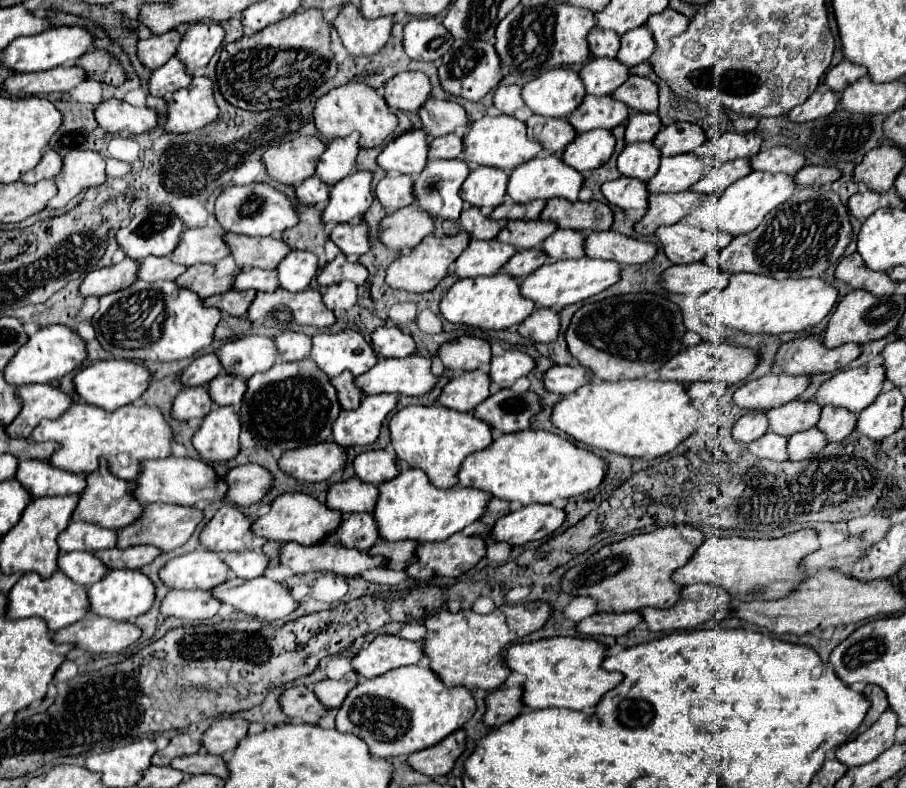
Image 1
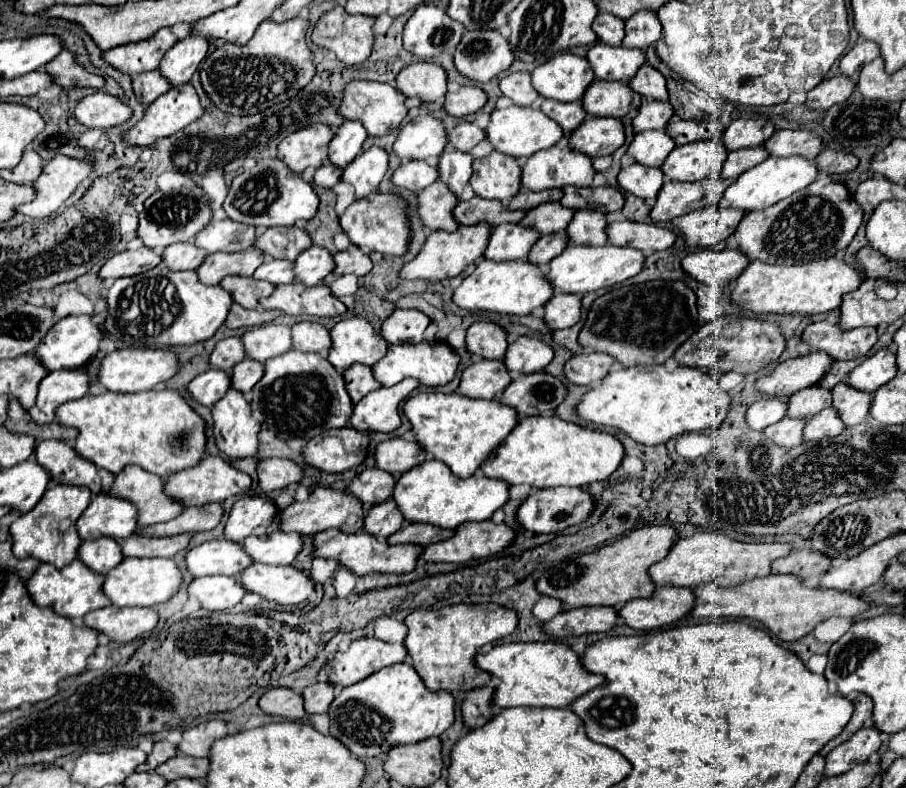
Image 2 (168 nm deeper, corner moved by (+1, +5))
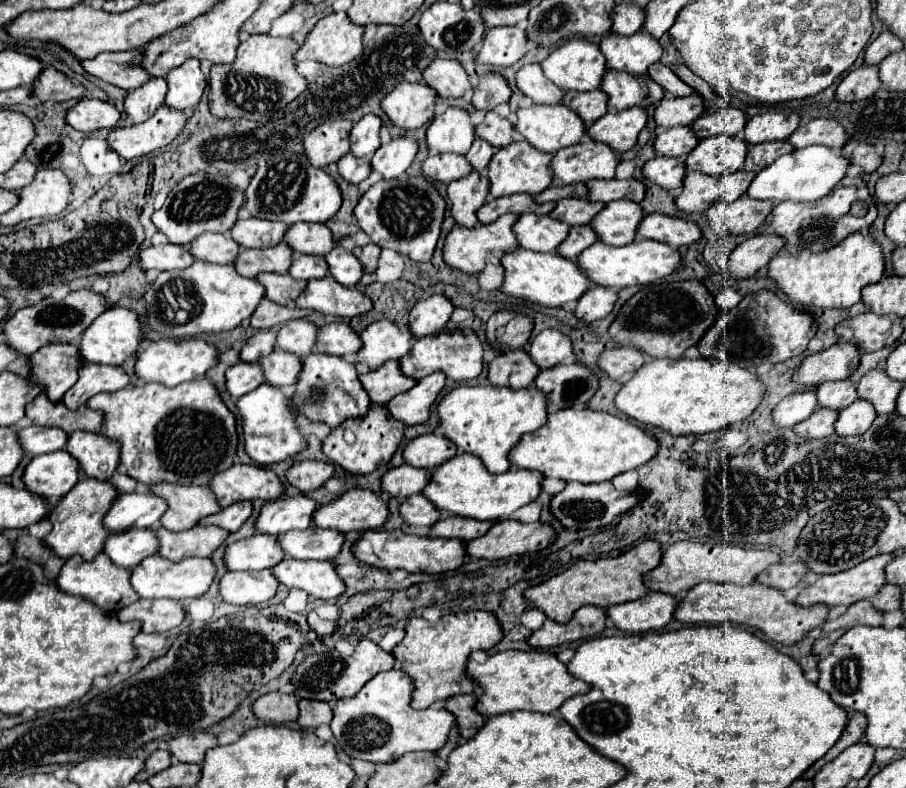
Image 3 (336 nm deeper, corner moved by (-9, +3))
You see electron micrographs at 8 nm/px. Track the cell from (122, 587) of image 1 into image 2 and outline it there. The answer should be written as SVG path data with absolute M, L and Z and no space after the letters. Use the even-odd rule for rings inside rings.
M127 557L113 571L107 573L103 591L117 607L153 607L157 603L171 599L179 591L181 583L183 583L183 573L173 559Z

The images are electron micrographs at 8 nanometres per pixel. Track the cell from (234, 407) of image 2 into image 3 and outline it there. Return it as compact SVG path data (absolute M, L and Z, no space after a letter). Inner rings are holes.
M263 383L263 385L259 385L259 389L243 395L237 401L237 409L239 409L239 415L243 419L245 451L255 463L259 463L259 465L279 463L279 461L285 461L287 457L305 449L307 443L297 433L295 417L289 409L289 399L279 389Z

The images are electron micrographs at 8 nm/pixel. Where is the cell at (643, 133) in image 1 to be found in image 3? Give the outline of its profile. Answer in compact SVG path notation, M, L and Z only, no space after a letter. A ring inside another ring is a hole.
M693 93L681 99L661 99L655 109L657 127L685 127L691 125L703 113L703 99Z

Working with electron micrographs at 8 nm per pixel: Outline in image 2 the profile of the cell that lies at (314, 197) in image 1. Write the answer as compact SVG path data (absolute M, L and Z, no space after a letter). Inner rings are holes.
M327 161L327 165L321 165L319 169L317 169L317 173L315 173L315 183L317 185L321 185L321 187L333 187L333 185L337 185L339 181L341 181L341 175L343 175L343 169L341 167L337 167L337 165L331 165L329 161Z

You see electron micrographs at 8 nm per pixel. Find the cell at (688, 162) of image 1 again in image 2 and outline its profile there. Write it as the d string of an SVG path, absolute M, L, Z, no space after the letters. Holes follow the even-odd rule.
M693 141L687 145L677 145L669 153L661 169L667 179L699 181L705 177L719 175L725 155L725 147L717 141Z

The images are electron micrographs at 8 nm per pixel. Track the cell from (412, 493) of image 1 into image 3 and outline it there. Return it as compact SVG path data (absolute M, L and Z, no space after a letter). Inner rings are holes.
M457 453L453 459L439 465L427 487L421 491L439 511L453 513L455 517L463 519L477 519L477 521L499 521L507 519L519 507L535 501L541 493L541 475L525 469L509 469L501 475L491 475L483 467L477 457L469 453Z

